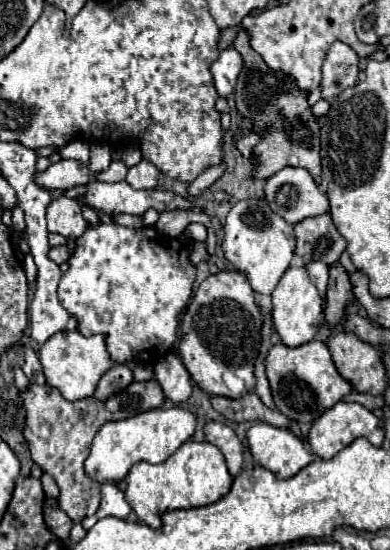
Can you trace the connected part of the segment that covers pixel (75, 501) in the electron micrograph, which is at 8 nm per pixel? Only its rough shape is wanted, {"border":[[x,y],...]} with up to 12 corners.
{"border":[[157,379],[97,401],[51,385],[25,397],[33,461],[59,485],[59,507],[81,523],[99,507],[83,461],[109,421],[157,409]]}

